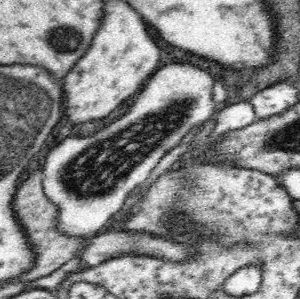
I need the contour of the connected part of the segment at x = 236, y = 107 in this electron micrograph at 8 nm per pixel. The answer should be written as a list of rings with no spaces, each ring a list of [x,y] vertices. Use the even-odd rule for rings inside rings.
[[[244,99],[223,107],[221,111],[217,111],[215,117],[217,119],[217,126],[209,139],[210,142],[213,139],[217,139],[217,135],[223,135],[229,129],[247,127],[247,125],[257,119],[255,108],[249,101]]]

